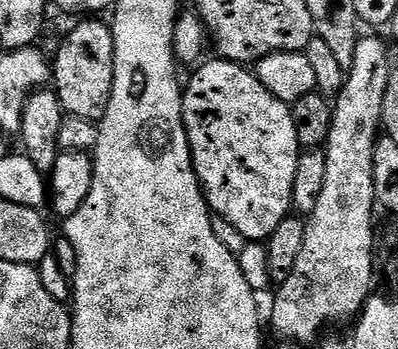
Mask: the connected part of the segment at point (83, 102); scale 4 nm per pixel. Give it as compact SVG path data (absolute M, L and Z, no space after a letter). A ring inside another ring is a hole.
M86 17L75 22L78 24L67 33L58 52L52 55L52 90L58 95L63 112L95 121L101 121L106 115L114 84L114 33L109 22L101 23L98 19L101 18Z

